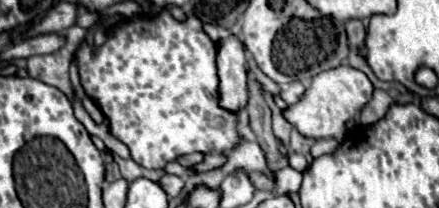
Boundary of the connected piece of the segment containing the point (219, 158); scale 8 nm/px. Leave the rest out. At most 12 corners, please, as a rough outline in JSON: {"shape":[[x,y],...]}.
{"shape":[[209,153],[205,161],[195,169],[213,171],[225,165],[223,153]]}

